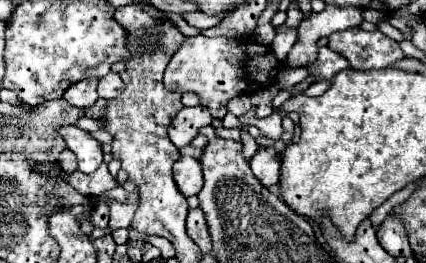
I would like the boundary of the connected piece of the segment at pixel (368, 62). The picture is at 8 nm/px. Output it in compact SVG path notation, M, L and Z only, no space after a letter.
M351 27L345 31L331 33L327 37L327 47L343 55L353 69L369 71L389 67L401 61L405 55L397 41L389 39L381 31L363 31L361 27Z

